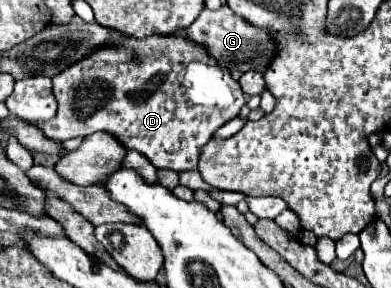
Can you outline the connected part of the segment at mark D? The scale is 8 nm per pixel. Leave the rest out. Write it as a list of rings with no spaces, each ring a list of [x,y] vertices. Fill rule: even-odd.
[[[117,30],[111,36],[117,38],[113,44],[109,42],[93,50],[51,78],[59,110],[55,118],[37,126],[59,142],[101,130],[111,132],[125,148],[145,154],[155,168],[197,170],[201,148],[219,126],[239,116],[239,110],[245,106],[239,82],[233,80],[229,68],[219,66],[207,54],[203,44],[195,44],[187,36],[153,34],[135,40]],[[195,60],[205,62],[207,68],[221,68],[221,82],[215,80],[215,96],[205,92],[201,98],[207,104],[193,104],[185,98],[185,72]]]

